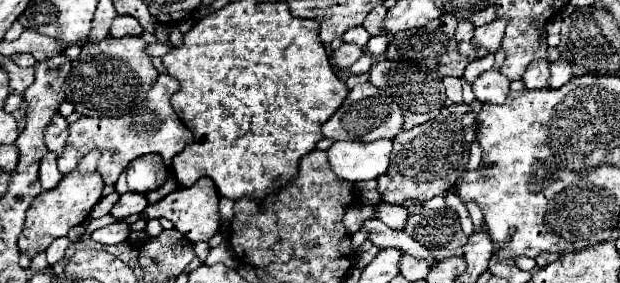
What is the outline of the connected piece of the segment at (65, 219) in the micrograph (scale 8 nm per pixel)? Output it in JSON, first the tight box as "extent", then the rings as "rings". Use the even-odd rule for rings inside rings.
{"extent":[19,149,103,257],"rings":[[[93,149],[89,151],[79,163],[77,167],[67,173],[57,187],[45,191],[45,193],[39,193],[33,203],[29,205],[27,209],[27,219],[25,219],[25,227],[19,235],[19,251],[27,253],[29,257],[37,255],[37,253],[43,253],[57,237],[65,237],[67,231],[75,225],[81,225],[85,221],[85,217],[91,213],[93,205],[101,199],[101,193],[103,193],[103,179],[101,175],[97,173],[97,161],[101,157],[101,151],[99,149]]]}

